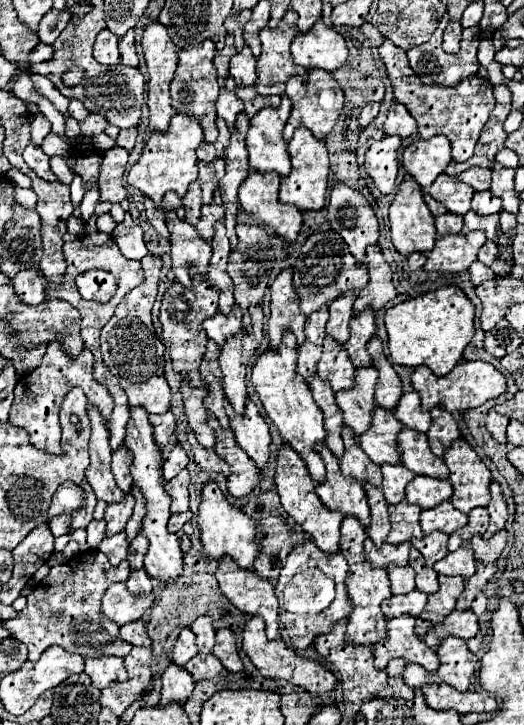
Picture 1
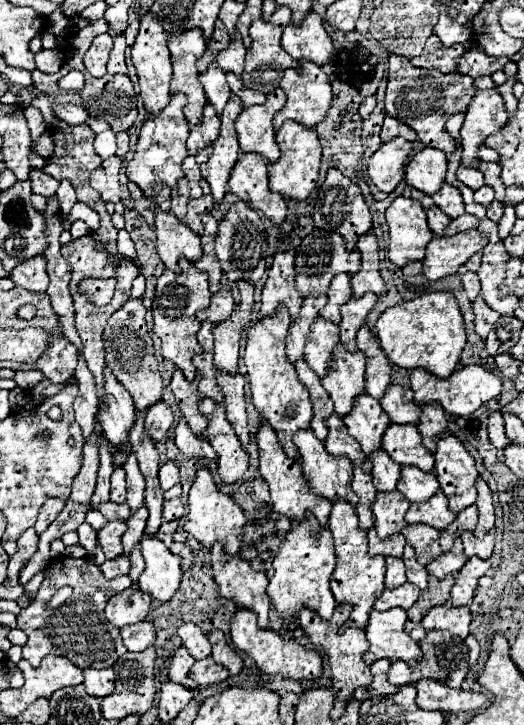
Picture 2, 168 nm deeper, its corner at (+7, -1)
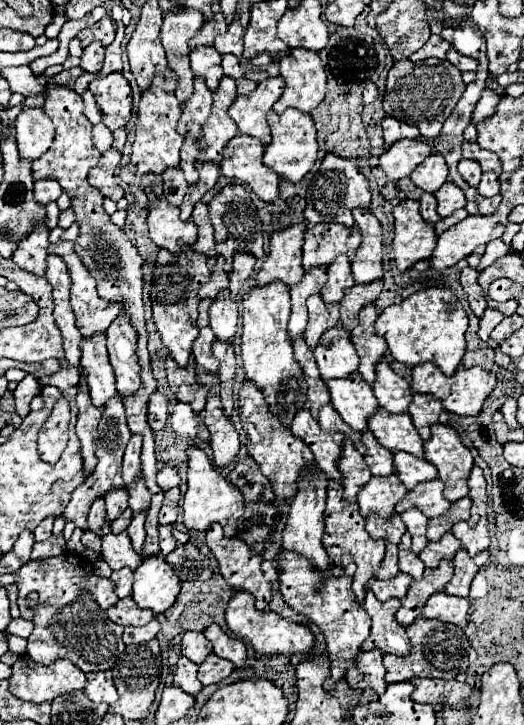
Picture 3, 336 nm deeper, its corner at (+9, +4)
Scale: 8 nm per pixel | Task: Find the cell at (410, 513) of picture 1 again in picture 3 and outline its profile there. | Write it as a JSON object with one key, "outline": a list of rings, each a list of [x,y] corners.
{"outline":[[[390,475],[386,479],[372,477],[370,483],[366,483],[366,487],[362,487],[362,491],[358,493],[360,515],[378,515],[382,519],[392,519],[396,515],[396,503],[402,501],[406,493],[406,487],[400,483],[396,475]]]}

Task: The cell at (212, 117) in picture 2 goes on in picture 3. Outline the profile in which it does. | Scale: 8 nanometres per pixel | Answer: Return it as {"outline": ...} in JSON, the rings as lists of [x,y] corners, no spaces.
{"outline":[[[194,77],[194,93],[184,103],[184,109],[190,111],[192,119],[200,125],[204,125],[208,121],[208,117],[212,115],[212,93],[206,87],[202,77]]]}

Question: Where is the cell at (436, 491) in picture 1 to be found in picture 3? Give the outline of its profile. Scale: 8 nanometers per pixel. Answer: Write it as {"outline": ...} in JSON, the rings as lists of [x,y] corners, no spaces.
{"outline":[[[394,451],[394,465],[398,479],[406,485],[408,491],[412,491],[418,483],[438,477],[436,467],[432,463],[428,463],[426,459],[416,459],[414,455],[404,451]]]}

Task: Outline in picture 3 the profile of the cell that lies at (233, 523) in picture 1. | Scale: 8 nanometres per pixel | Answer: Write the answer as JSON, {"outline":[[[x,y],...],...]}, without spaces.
{"outline":[[[190,447],[188,449],[188,491],[184,497],[184,527],[206,531],[206,527],[210,527],[212,523],[220,523],[226,535],[232,537],[236,533],[236,521],[242,517],[242,513],[244,513],[242,493],[232,483],[228,483],[220,473],[216,473],[212,463],[208,461],[208,455],[202,449]]]}

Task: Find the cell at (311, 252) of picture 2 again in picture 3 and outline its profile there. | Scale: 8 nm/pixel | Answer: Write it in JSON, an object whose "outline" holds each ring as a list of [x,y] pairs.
{"outline":[[[318,223],[308,227],[304,233],[304,271],[312,271],[314,267],[328,269],[330,263],[340,257],[352,257],[360,247],[360,231],[358,227],[342,227],[338,223]]]}

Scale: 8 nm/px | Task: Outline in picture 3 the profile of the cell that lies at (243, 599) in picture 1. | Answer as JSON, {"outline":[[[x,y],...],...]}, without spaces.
{"outline":[[[210,525],[210,529],[206,531],[206,545],[210,547],[212,555],[216,557],[218,561],[218,567],[220,567],[220,573],[222,577],[226,579],[226,583],[232,587],[232,589],[238,589],[238,591],[248,591],[254,595],[256,599],[256,609],[258,611],[266,611],[268,609],[268,603],[272,599],[272,583],[264,577],[262,569],[260,569],[260,563],[262,563],[262,557],[260,555],[252,555],[252,551],[248,551],[246,543],[232,537],[224,537],[224,531],[220,525]]]}

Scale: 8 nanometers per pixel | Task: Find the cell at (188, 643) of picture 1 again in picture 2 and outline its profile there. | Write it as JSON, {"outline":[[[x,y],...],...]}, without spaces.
{"outline":[[[182,646],[182,648],[174,654],[174,658],[172,658],[170,680],[176,682],[176,684],[182,684],[182,686],[186,686],[186,688],[192,688],[192,690],[198,688],[198,684],[188,678],[188,672],[190,672],[190,668],[192,668],[194,662],[196,662],[196,660],[190,656],[190,652]]]}

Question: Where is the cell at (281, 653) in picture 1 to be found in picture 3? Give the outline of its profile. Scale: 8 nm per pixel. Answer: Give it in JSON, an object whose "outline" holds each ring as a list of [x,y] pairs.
{"outline":[[[238,591],[230,599],[230,603],[226,607],[226,623],[228,623],[228,629],[236,637],[250,641],[254,651],[260,655],[296,655],[296,653],[308,653],[314,647],[314,635],[308,627],[286,621],[272,611],[268,611],[268,613],[258,611],[254,607],[254,597],[246,591]]]}

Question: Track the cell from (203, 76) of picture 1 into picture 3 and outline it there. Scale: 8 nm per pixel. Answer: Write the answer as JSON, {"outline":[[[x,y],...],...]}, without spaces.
{"outline":[[[178,11],[178,15],[164,15],[160,39],[168,55],[168,67],[178,75],[176,99],[184,103],[194,91],[194,73],[190,69],[190,39],[202,29],[204,17],[200,11]]]}

